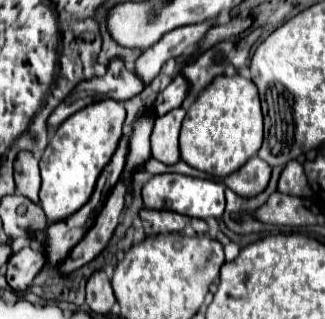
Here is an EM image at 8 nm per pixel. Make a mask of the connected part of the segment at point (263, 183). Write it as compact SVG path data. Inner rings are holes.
M253 157L239 171L229 175L225 179L225 185L241 197L255 197L267 187L269 179L271 179L271 167L263 159Z

